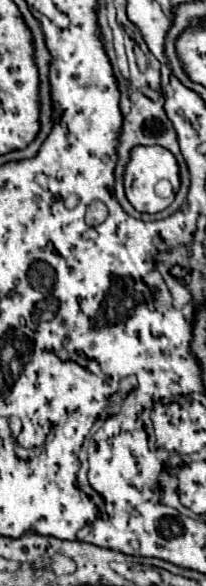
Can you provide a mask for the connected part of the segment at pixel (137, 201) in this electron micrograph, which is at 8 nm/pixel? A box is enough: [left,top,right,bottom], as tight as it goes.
[125,145,181,213]

